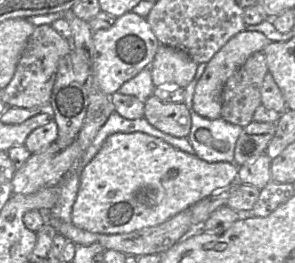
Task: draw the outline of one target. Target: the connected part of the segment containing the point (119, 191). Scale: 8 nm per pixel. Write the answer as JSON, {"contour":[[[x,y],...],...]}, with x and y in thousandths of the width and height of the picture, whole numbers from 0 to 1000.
{"contour":[[[386,506],[271,658],[237,844],[366,894],[522,863],[793,700],[807,635],[776,616],[698,616],[495,506]]]}

